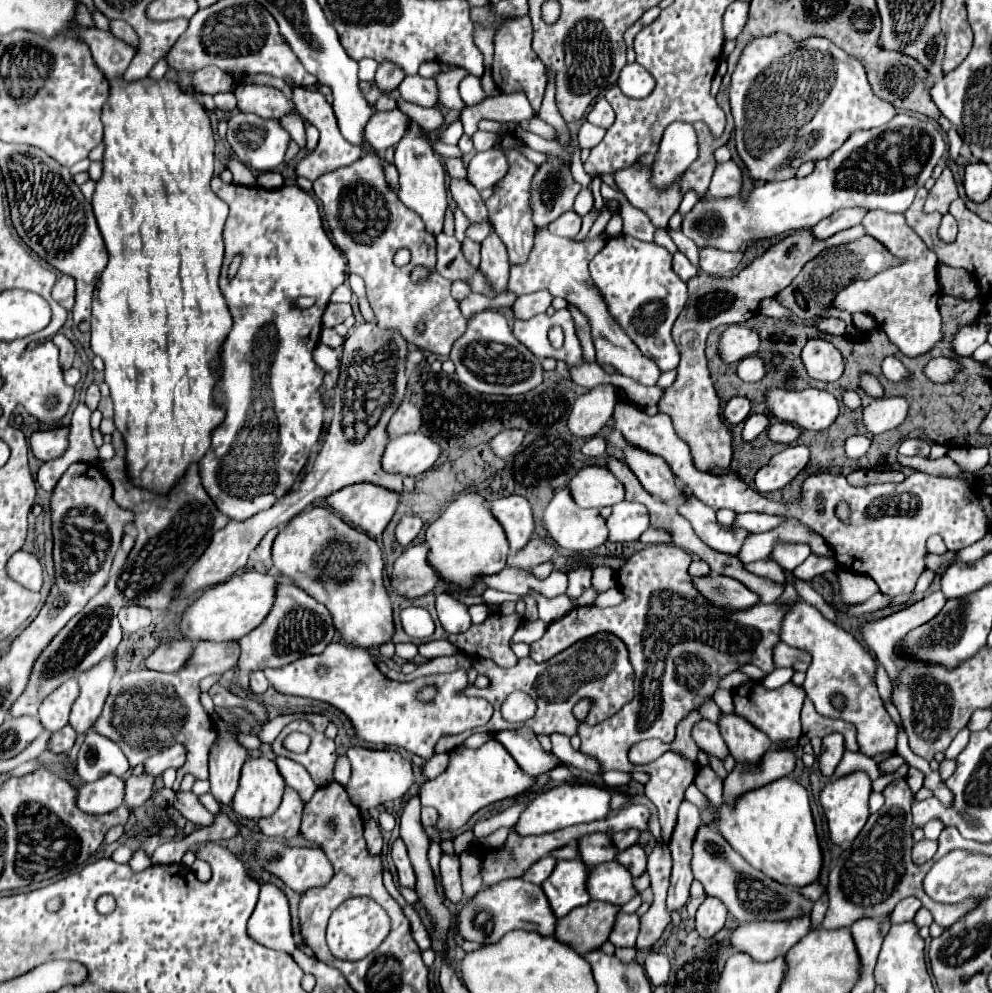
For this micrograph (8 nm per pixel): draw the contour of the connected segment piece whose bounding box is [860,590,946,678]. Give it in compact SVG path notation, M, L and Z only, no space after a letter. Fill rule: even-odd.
M938 590L938 592L932 592L930 596L914 602L908 608L902 608L882 620L862 626L862 634L860 634L862 640L872 650L876 660L888 670L890 678L896 676L896 672L898 672L898 668L892 660L892 652L890 652L892 644L898 642L902 636L906 636L910 630L932 620L942 610L944 604L946 604L946 596Z

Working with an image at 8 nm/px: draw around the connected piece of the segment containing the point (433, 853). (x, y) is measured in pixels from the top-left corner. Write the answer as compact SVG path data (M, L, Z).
M430 842L430 848L428 848L428 862L436 874L436 878L440 878L440 868L438 868L438 862L440 862L440 856L442 856L442 850L440 850L440 844L438 842Z

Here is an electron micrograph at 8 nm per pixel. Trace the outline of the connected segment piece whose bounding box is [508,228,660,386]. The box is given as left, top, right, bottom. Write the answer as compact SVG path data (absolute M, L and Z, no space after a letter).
M546 228L542 232L538 232L536 240L534 240L534 248L530 254L530 260L522 266L512 266L510 268L510 282L508 288L512 292L516 292L518 296L522 294L530 294L530 292L538 292L538 290L548 290L552 296L560 296L564 300L568 300L572 306L576 306L590 322L590 334L592 334L592 342L596 346L596 362L602 364L612 364L616 368L616 372L634 378L636 382L644 384L644 386L654 386L660 372L658 366L642 356L638 352L638 348L634 346L634 342L628 338L628 334L618 326L618 322L610 316L606 302L602 300L598 288L594 286L590 272L588 272L588 262L594 258L596 250L602 250L606 246L606 234L598 234L594 238L588 238L581 242L575 242L570 239L558 237L550 234Z

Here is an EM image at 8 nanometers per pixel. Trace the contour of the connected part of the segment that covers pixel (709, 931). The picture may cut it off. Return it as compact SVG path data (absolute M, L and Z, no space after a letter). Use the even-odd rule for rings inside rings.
M708 896L704 904L696 912L696 930L702 938L712 938L716 932L724 928L726 922L726 906L720 900Z

